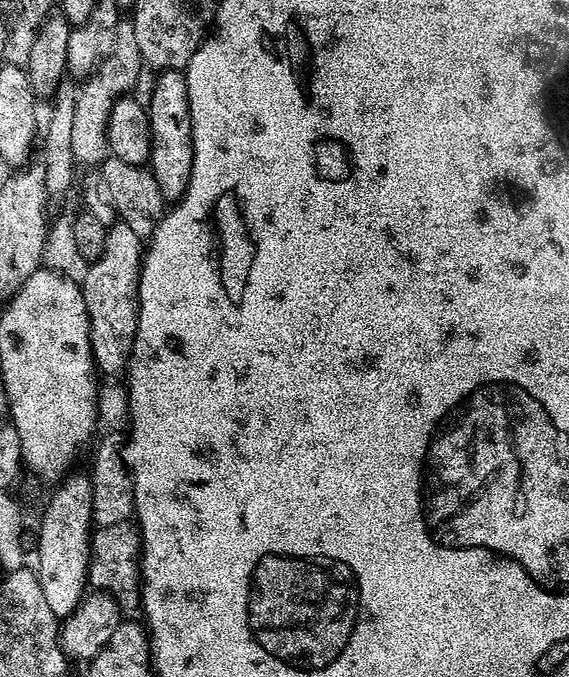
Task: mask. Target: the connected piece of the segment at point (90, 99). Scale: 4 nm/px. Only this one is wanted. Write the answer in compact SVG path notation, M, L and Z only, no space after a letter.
M121 22L116 28L116 39L111 43L110 54L100 64L99 68L79 85L80 93L74 97L74 114L72 115L72 125L70 126L70 150L72 151L73 161L77 165L92 164L88 166L99 166L108 159L108 119L112 114L112 107L116 101L123 96L129 95L138 80L141 67L145 65L142 54L138 50L138 38L134 34L131 23Z

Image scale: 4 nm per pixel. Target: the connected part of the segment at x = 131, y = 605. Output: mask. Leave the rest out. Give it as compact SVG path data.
M132 520L114 522L114 526L97 527L92 532L92 559L88 562L88 583L94 589L105 588L112 592L115 607L125 617L136 618L142 612L142 541L139 527Z

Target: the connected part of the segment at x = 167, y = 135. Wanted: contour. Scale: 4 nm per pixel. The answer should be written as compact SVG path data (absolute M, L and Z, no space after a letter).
M164 70L156 77L153 101L148 108L152 127L150 171L166 202L179 202L186 194L192 173L192 127L188 105L188 77L180 70Z

